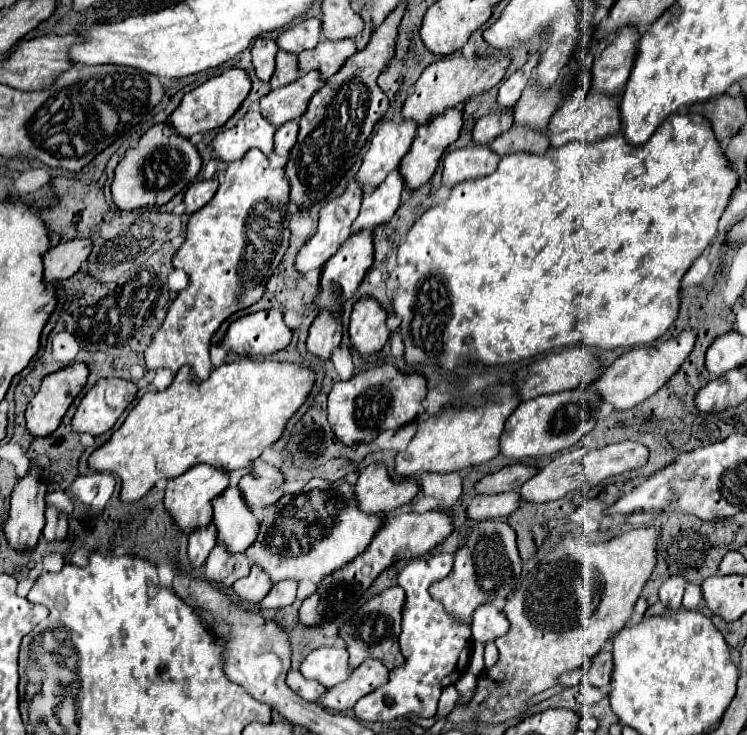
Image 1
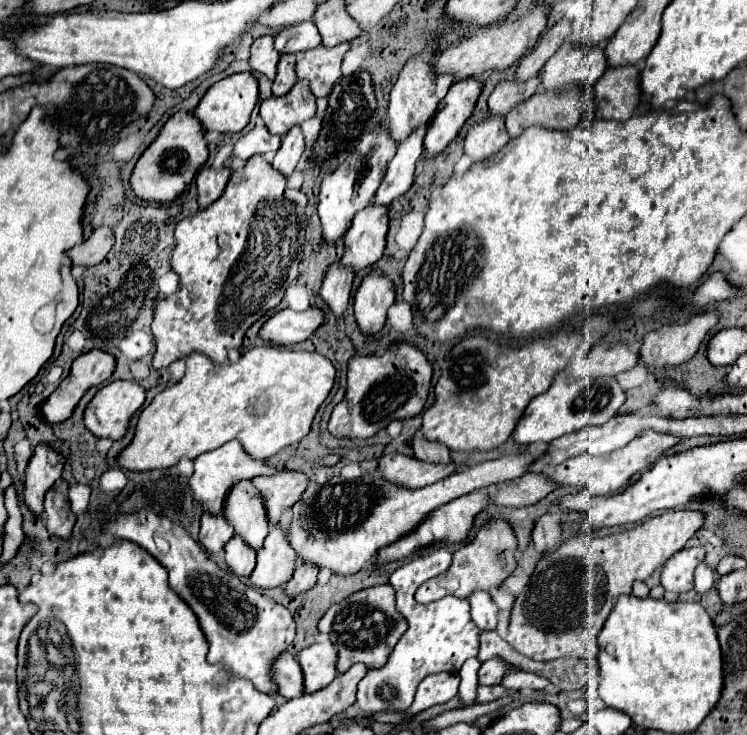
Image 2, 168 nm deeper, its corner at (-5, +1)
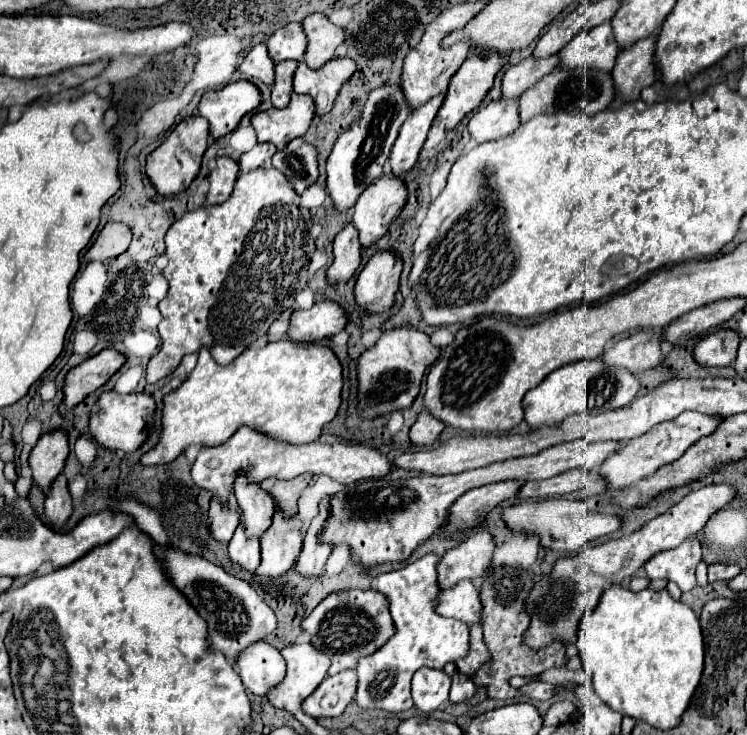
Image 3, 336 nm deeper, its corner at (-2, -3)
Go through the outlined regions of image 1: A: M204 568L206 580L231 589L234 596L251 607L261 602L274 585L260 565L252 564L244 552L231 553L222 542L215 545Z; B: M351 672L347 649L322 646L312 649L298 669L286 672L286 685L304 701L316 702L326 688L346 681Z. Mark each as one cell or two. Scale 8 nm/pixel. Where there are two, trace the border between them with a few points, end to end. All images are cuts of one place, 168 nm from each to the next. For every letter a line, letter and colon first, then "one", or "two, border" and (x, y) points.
A: two, border (252, 564), (249, 572), (239, 578), (231, 588)
B: two, border (298, 669), (305, 677), (314, 679), (326, 687)

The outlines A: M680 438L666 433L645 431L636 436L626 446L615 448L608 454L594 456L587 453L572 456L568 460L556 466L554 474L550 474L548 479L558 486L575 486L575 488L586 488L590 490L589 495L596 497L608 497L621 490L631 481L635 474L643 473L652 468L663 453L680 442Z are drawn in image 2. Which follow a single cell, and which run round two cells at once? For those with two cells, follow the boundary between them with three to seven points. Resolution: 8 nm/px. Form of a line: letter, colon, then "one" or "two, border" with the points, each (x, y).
A: one

